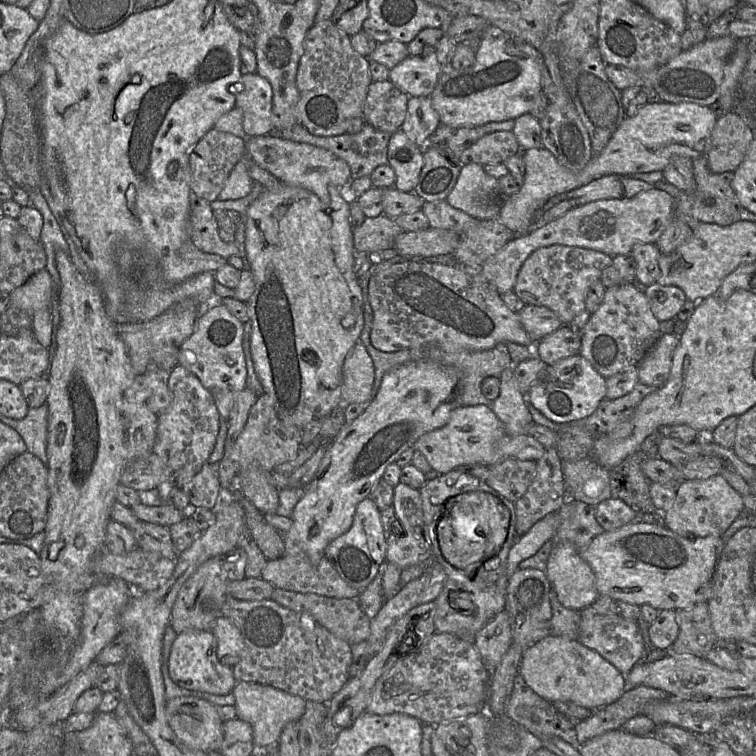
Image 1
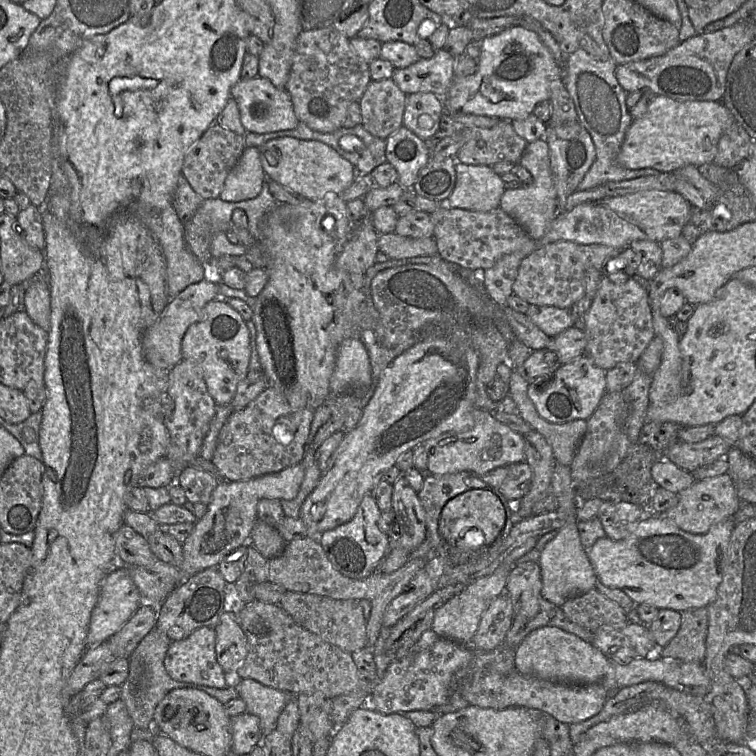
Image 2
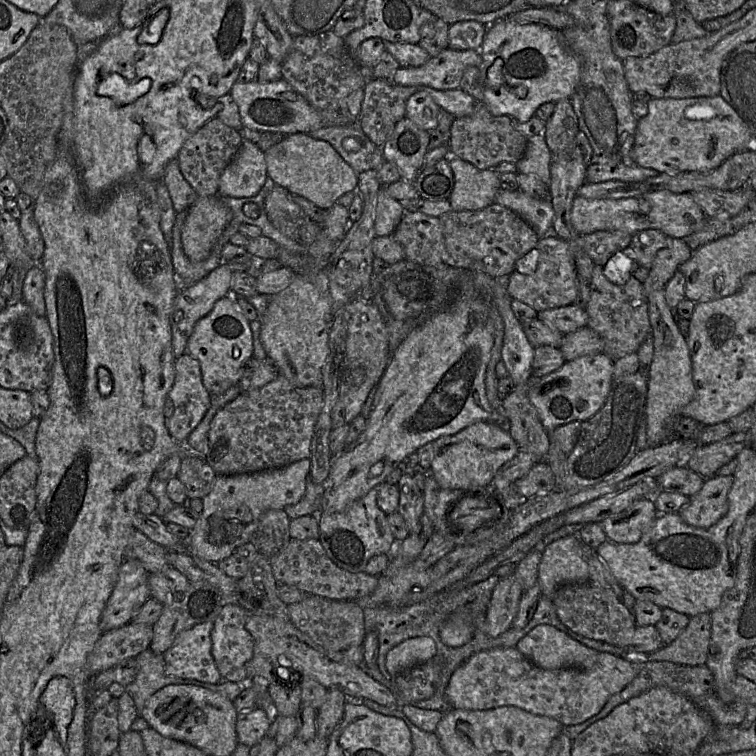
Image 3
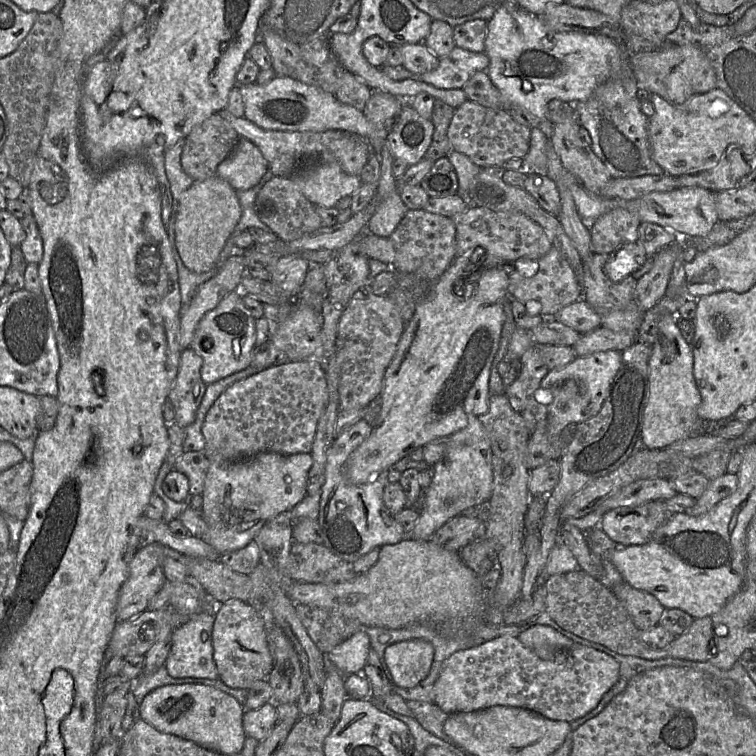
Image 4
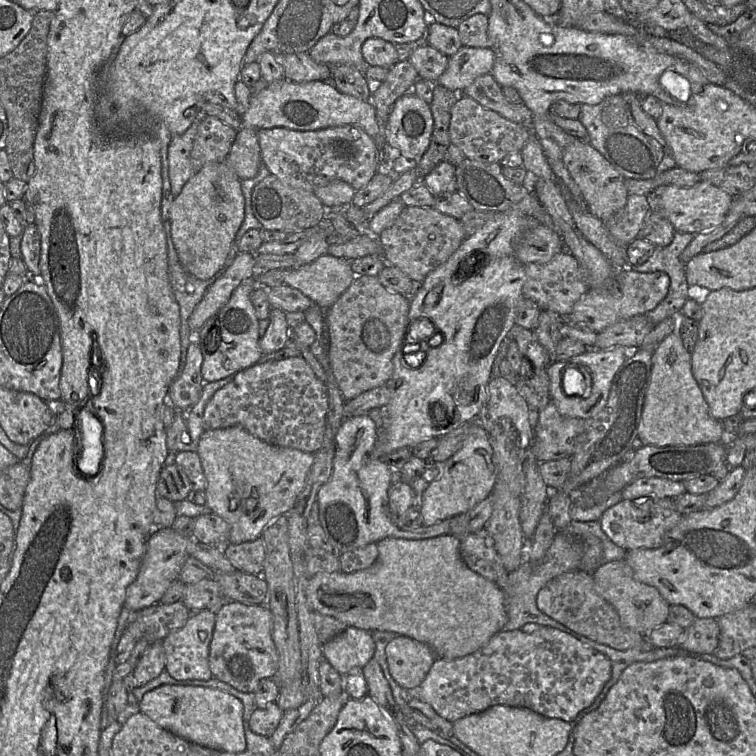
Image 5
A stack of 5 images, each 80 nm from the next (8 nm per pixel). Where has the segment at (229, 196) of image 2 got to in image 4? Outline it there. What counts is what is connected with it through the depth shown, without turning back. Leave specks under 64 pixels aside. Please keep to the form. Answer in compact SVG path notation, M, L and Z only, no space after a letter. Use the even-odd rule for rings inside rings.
M240 138L233 152L218 166L217 176L227 181L236 191L256 186L268 170L268 162L260 149L250 140Z

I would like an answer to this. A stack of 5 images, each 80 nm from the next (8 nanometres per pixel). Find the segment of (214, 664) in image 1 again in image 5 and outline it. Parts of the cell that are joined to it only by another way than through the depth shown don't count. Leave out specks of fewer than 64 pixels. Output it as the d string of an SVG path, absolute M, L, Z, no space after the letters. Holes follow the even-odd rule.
M215 609L199 610L191 614L183 627L171 632L161 641L165 653L165 669L174 679L209 680L213 677L209 653L215 621Z

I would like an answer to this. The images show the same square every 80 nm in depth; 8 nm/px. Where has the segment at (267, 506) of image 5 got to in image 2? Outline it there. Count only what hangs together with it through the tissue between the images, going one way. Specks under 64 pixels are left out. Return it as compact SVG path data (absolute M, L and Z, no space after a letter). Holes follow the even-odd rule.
M302 463L287 467L279 472L263 476L233 481L220 477L220 482L212 493L207 504L205 515L199 519L192 533L183 543L183 562L178 568L180 584L198 572L217 565L230 552L249 542L250 534L258 519L257 505L259 500L279 499L290 500L296 497L304 479L305 469Z

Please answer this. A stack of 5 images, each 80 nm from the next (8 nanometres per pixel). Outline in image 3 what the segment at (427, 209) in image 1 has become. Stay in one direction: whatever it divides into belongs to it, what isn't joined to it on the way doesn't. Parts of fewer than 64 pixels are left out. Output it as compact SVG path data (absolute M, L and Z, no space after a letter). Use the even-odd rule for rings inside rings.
M493 203L480 210L449 211L439 217L443 225L443 263L452 267L507 277L518 259L531 251L540 237L533 227L512 210Z

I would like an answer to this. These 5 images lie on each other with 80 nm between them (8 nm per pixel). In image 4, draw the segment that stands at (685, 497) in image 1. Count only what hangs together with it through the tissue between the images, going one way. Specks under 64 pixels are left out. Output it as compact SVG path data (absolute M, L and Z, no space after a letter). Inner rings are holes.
M727 474L710 480L706 490L696 499L695 505L686 510L691 516L701 516L709 512L719 502L733 494L738 486L738 476L736 474Z

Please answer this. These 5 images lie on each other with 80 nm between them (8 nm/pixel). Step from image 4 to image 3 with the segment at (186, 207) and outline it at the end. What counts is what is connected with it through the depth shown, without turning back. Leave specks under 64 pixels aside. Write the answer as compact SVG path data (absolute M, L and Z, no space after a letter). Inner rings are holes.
M219 195L198 197L188 208L181 234L187 258L191 262L205 260L231 219L232 211Z

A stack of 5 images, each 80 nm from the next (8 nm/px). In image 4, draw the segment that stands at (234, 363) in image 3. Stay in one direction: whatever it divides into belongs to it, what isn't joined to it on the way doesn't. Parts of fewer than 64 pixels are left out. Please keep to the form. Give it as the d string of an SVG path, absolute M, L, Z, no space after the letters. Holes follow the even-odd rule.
M234 290L200 320L196 327L190 348L192 348L203 359L201 378L203 382L208 385L246 369L252 361L253 351L256 347L255 343L255 319L245 307L243 297ZM204 339L208 341L207 344L204 344Z

